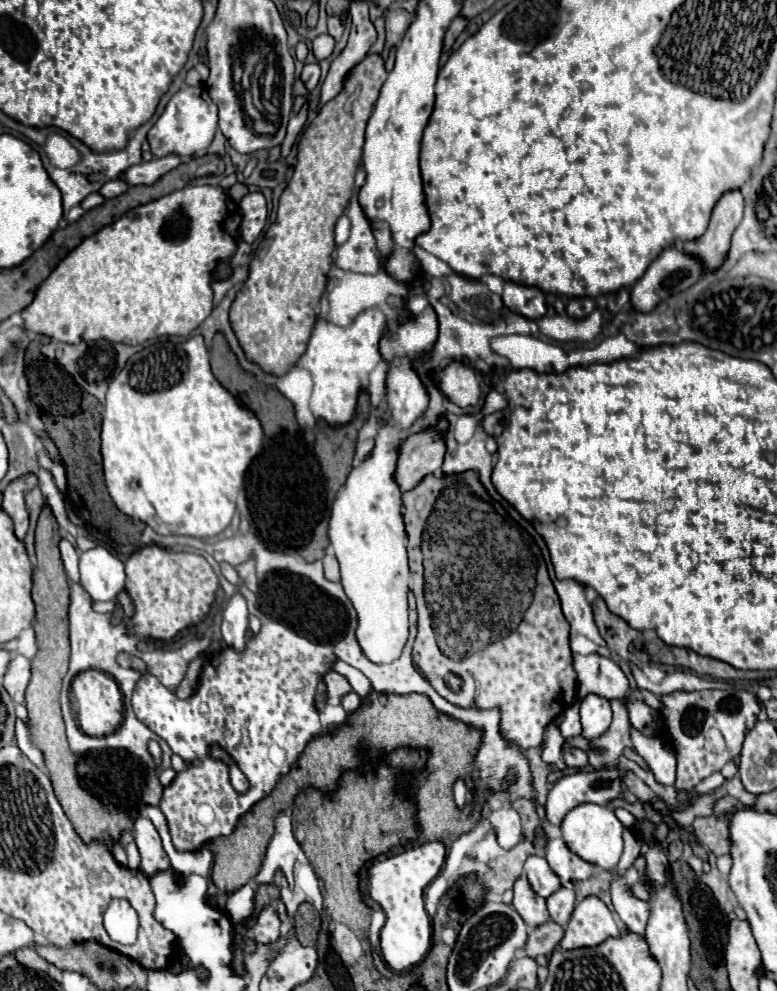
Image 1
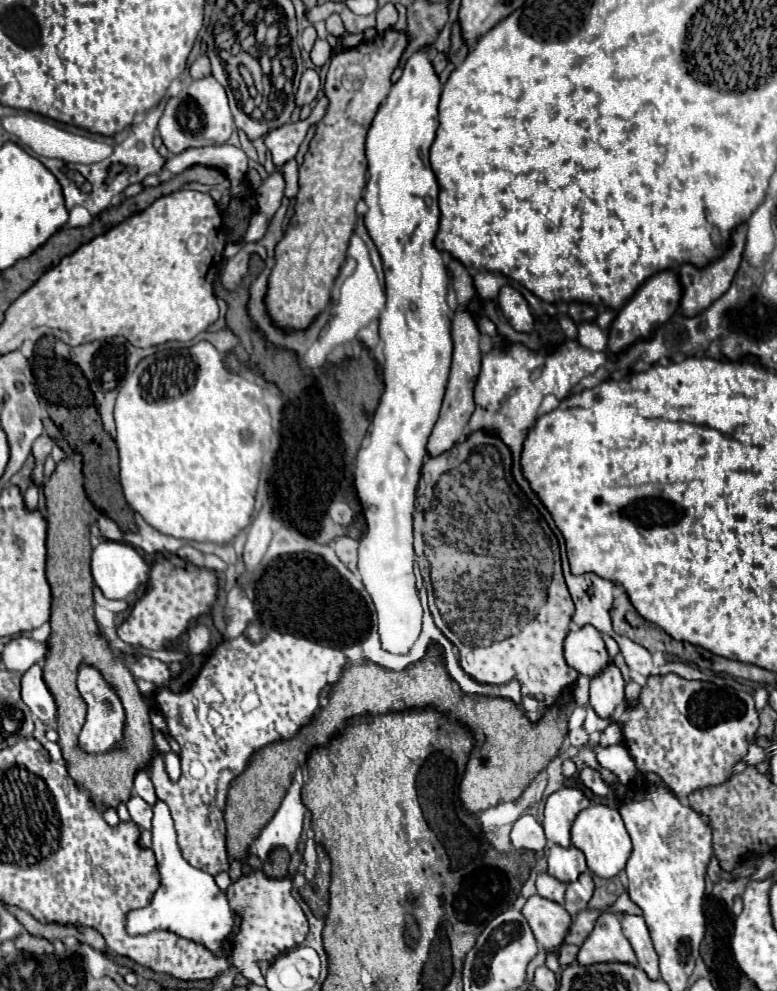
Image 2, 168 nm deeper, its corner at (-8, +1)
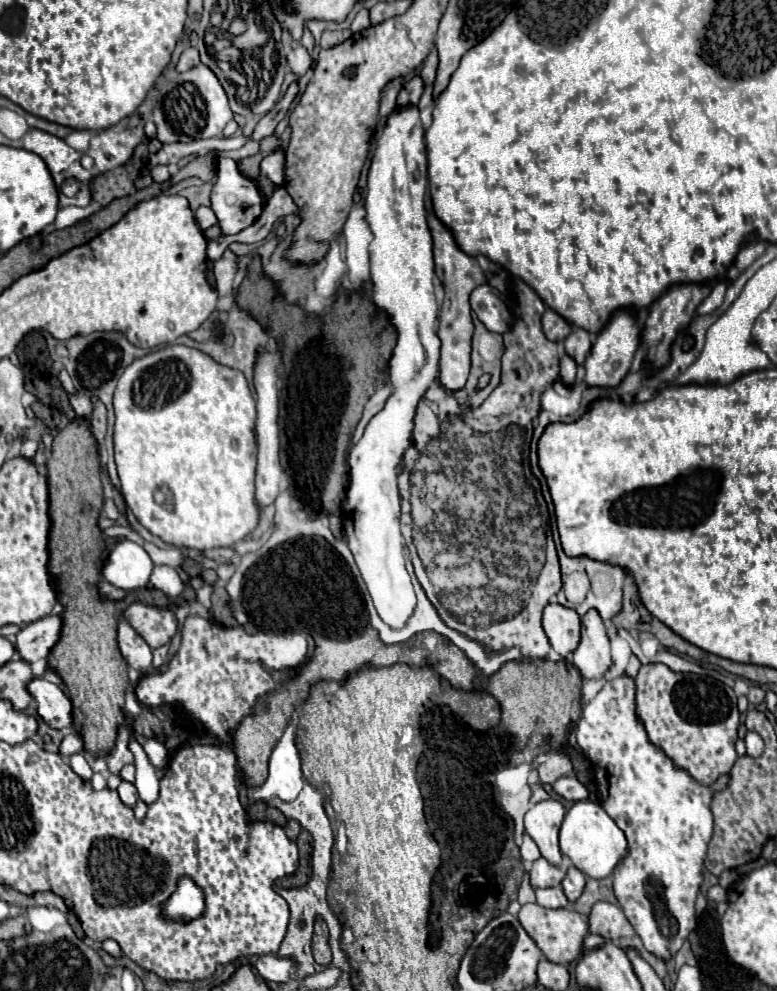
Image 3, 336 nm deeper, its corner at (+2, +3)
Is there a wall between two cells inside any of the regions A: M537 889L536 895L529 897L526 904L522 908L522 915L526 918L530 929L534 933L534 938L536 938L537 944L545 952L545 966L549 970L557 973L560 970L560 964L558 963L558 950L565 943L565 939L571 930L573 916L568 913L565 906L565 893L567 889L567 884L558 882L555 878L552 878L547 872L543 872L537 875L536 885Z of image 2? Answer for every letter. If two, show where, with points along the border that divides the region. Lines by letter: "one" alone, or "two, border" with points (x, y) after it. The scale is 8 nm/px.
A: two, border (537, 893), (550, 899), (562, 905)

